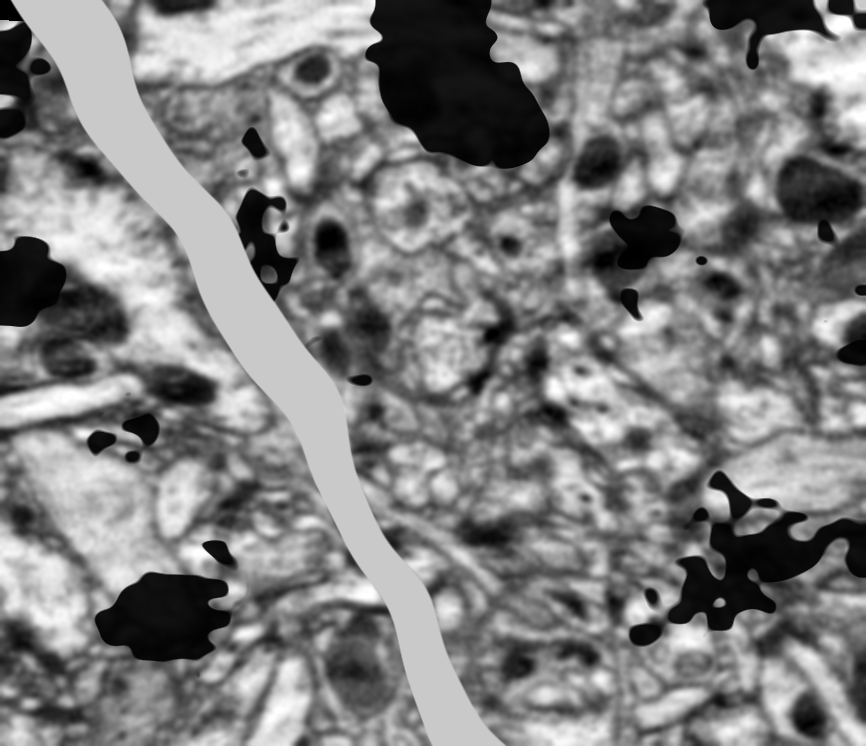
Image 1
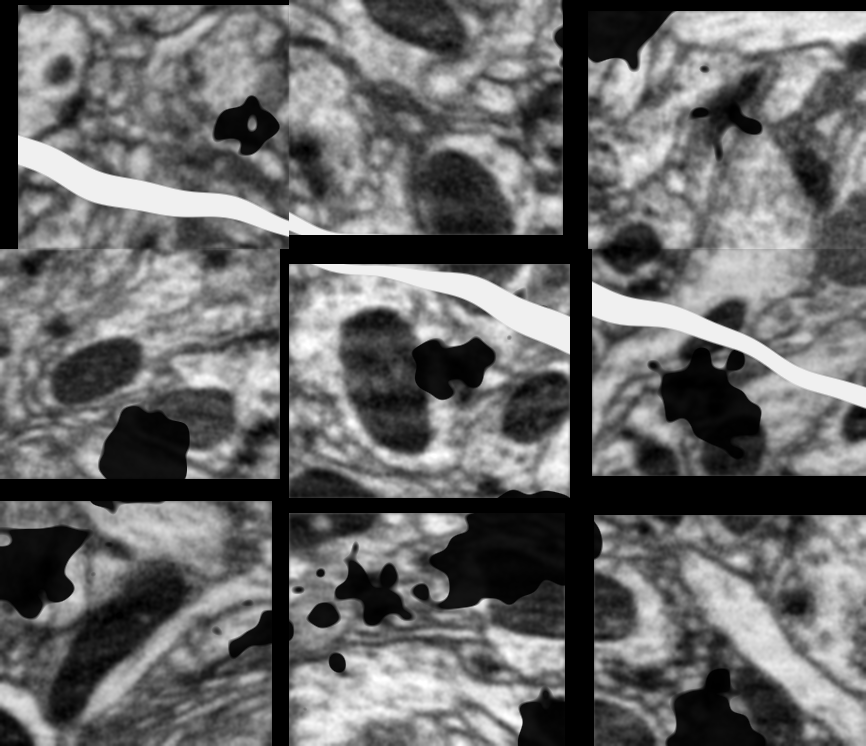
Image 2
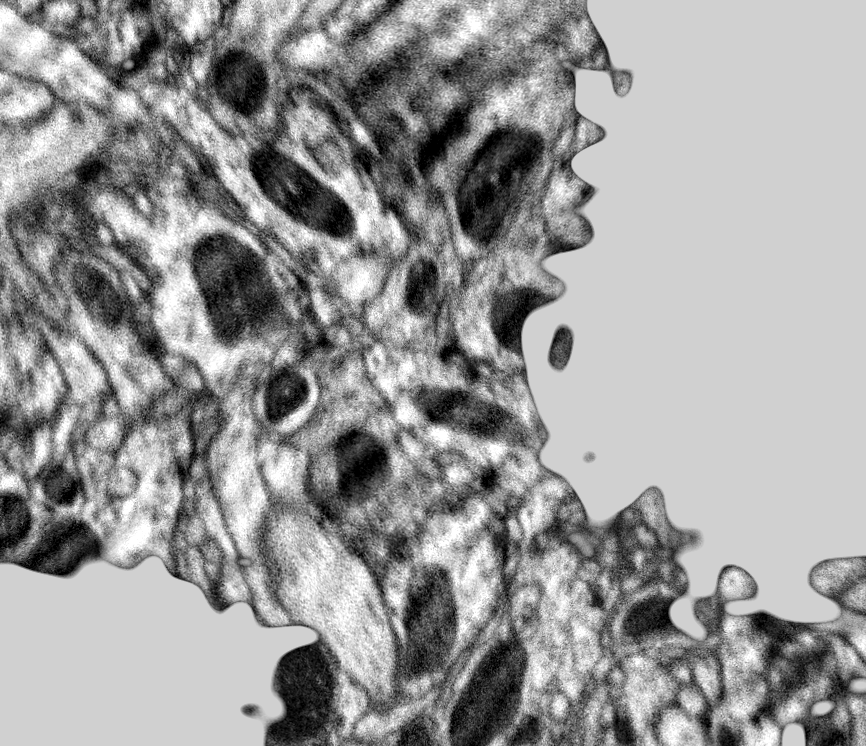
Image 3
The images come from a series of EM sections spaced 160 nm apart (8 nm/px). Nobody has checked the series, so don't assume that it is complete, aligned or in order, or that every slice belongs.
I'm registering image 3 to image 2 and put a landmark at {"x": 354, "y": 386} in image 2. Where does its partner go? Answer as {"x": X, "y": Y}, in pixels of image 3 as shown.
{"x": 476, "y": 441}

